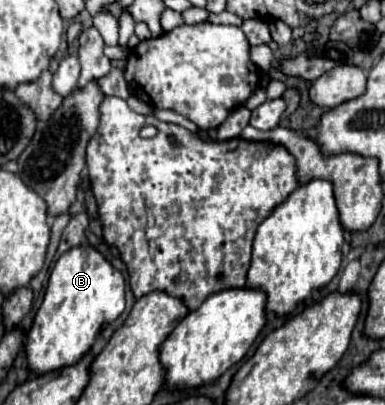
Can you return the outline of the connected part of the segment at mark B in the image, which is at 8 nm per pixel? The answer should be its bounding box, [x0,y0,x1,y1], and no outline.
[26,245,124,373]

